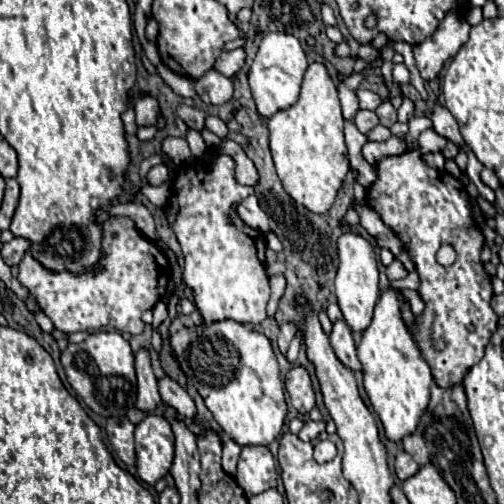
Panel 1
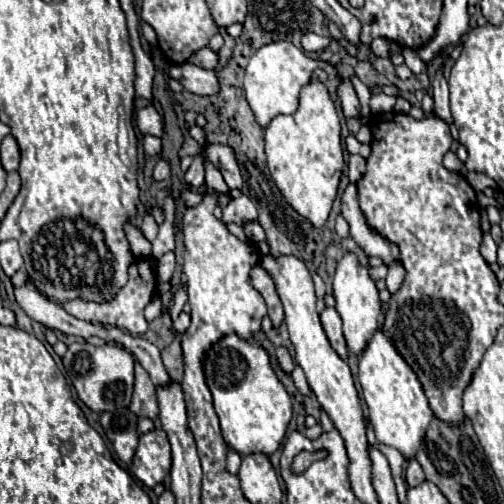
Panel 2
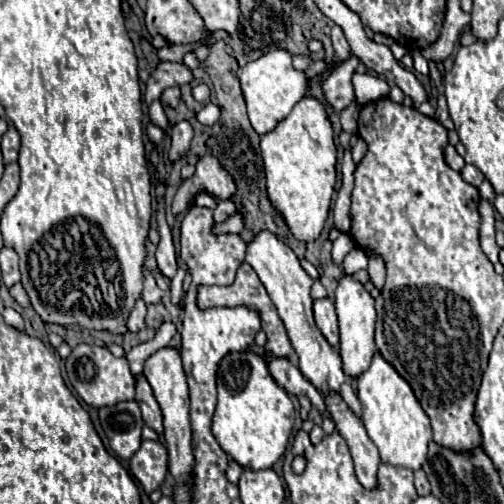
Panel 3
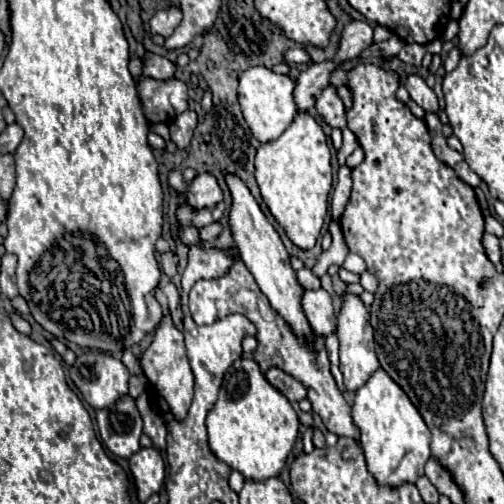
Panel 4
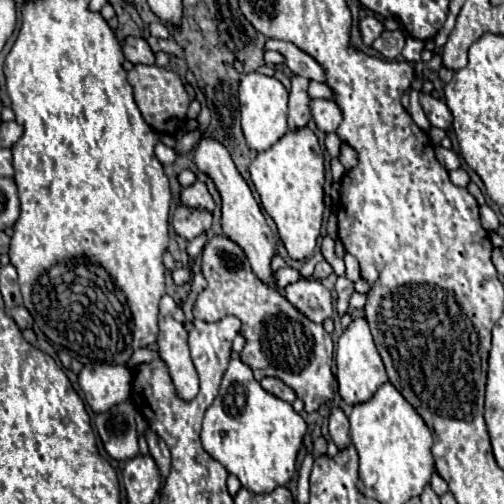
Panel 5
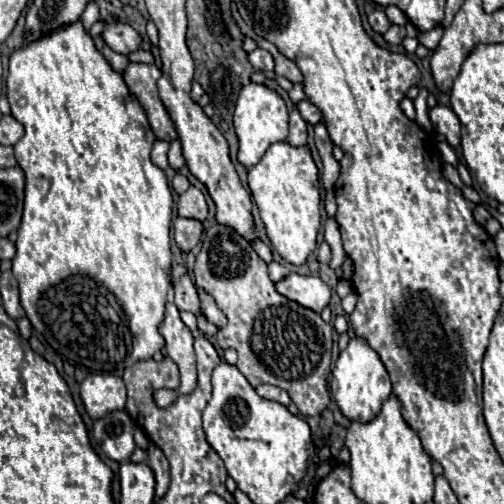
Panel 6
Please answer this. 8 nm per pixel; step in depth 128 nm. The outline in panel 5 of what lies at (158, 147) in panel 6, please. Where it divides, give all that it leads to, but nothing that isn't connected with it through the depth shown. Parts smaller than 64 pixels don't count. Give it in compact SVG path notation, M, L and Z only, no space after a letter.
M158 142L156 144L156 156L158 156L158 160L162 164L172 164L174 158L176 158L176 152L172 148L168 148L168 146L164 146L162 142Z

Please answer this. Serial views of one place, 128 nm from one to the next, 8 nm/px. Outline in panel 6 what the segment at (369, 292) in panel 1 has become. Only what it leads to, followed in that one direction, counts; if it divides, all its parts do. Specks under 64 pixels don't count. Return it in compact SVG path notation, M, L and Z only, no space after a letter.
M360 336L350 338L348 346L340 352L336 366L332 370L330 390L334 394L336 404L340 406L342 414L350 420L368 422L380 412L380 404L392 394L392 386L388 384L388 372L384 372L384 364L380 364L380 356L360 340Z

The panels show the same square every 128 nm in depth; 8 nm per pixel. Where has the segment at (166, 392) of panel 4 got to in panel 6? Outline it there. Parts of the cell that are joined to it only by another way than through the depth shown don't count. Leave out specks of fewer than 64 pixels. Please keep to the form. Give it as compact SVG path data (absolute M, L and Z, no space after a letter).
M168 302L164 320L160 324L160 334L166 340L166 354L176 362L180 370L180 392L182 394L192 394L196 390L196 358L194 358L194 348L192 348L192 334L186 328L186 324L180 320L178 308Z

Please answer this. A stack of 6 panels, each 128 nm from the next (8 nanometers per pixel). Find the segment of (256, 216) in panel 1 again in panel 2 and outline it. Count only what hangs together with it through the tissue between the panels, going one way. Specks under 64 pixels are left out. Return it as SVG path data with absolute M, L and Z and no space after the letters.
M240 196L240 198L230 200L228 206L222 210L222 218L226 224L234 222L238 226L244 226L248 222L258 222L256 216L258 216L258 210L252 204L252 200L248 200L248 196Z

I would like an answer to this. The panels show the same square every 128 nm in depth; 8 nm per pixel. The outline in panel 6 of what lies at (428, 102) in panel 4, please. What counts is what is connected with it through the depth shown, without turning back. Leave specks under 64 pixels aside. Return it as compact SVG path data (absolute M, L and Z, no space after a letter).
M434 106L428 112L430 122L438 134L444 134L448 144L454 148L460 144L460 120L448 106Z

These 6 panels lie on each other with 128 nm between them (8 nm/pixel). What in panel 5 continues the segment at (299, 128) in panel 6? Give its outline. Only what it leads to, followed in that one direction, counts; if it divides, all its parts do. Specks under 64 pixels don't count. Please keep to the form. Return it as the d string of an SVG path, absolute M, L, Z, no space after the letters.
M292 76L292 88L290 88L290 102L288 102L288 128L300 128L306 126L312 118L310 112L310 96L308 96L308 78Z

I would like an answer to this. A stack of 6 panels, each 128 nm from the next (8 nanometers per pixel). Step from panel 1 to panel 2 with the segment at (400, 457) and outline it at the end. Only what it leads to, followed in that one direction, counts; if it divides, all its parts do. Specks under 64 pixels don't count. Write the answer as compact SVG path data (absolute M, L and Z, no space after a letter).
M408 460L404 474L406 474L408 486L418 486L420 482L424 482L424 472L422 472L422 468L420 468L420 464L416 460Z

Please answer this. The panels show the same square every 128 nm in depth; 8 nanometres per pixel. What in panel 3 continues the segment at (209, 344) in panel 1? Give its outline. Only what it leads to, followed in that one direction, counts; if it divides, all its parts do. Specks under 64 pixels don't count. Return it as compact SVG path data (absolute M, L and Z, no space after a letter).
M230 352L218 366L218 404L212 432L222 450L240 466L252 470L272 468L284 454L296 414L294 404L268 372L266 360L256 352Z

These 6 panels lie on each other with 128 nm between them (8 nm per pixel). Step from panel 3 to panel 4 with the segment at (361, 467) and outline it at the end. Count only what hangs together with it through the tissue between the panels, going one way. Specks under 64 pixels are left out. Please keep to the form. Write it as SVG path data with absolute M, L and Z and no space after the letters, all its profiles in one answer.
M236 260L234 266L230 268L230 272L222 278L216 280L208 280L208 282L196 282L190 290L190 312L196 324L205 325L212 323L212 314L214 318L218 316L226 316L226 314L234 314L240 312L244 316L248 316L258 332L258 348L254 352L256 362L260 364L262 372L268 370L268 366L280 366L284 372L292 374L296 380L300 380L306 390L308 390L308 400L312 402L312 410L316 414L320 414L322 422L328 424L332 420L324 420L324 418L338 418L344 416L344 436L354 438L356 442L360 442L360 432L356 432L356 424L352 424L352 408L350 404L344 400L342 392L336 388L336 382L330 374L330 362L328 362L328 354L324 350L324 338L316 340L316 352L310 352L288 328L288 324L280 318L280 314L276 310L272 310L268 298L260 292L258 284L254 282L254 276L248 272L248 268L244 266L242 260Z

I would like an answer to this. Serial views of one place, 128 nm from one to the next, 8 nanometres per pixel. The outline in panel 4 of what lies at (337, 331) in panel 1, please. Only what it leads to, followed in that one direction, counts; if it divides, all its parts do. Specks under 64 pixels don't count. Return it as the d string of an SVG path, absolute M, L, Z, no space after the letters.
M306 290L302 296L302 308L314 334L326 338L336 332L336 312L326 290Z

